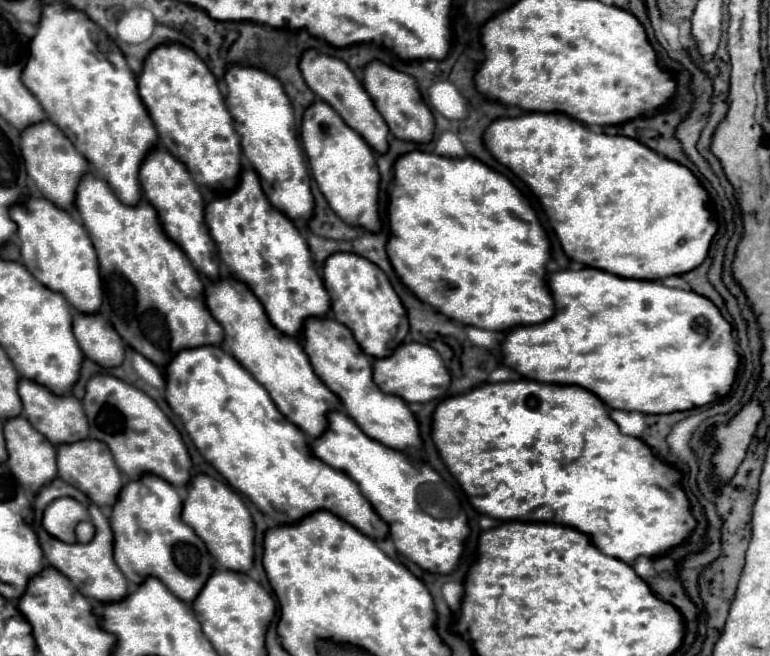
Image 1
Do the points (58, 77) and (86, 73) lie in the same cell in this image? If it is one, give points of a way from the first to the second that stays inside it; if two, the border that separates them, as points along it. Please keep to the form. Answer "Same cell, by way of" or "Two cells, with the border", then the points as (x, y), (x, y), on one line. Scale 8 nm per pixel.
Same cell, by way of (71, 71)

